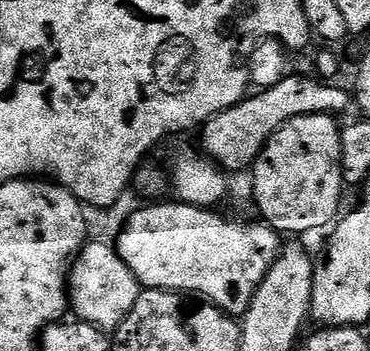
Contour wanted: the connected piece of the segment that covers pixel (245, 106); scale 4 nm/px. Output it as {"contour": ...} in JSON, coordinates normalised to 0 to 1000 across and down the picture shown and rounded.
{"contour":[[[773,214],[743,248],[708,254],[665,274],[659,282],[603,313],[570,342],[557,345],[541,370],[543,402],[554,410],[551,433],[600,484],[670,484],[714,425],[727,393],[786,339],[816,333],[832,322],[886,322],[914,328],[949,299],[949,276],[930,265],[911,236],[881,236],[876,228],[843,231],[835,219],[792,219]]]}

